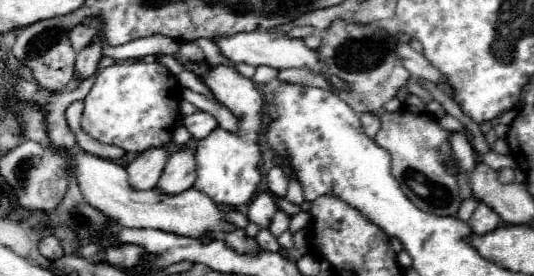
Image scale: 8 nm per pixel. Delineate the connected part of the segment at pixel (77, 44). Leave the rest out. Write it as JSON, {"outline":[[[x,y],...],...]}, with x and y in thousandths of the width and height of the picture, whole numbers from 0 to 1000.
{"outline":[[[142,91],[142,98],[127,120],[131,156],[135,156],[135,170],[139,170],[142,185],[154,178],[157,163],[165,163],[180,127],[187,127],[187,112],[180,112],[176,98],[161,98],[161,91]]]}

